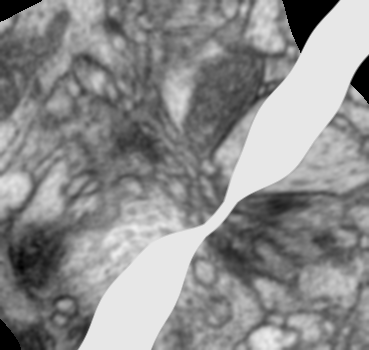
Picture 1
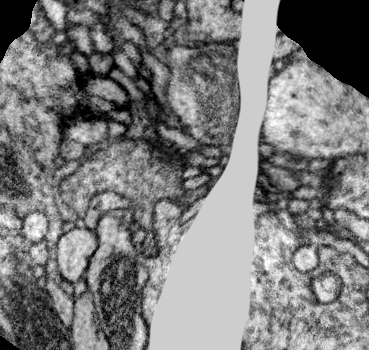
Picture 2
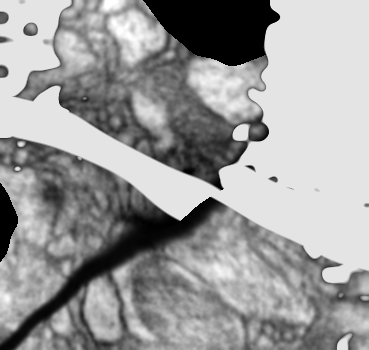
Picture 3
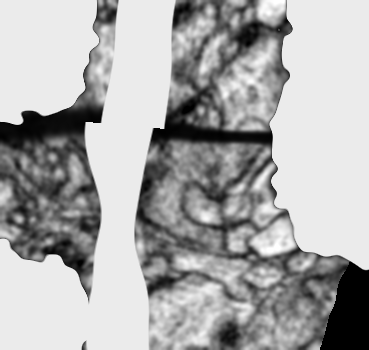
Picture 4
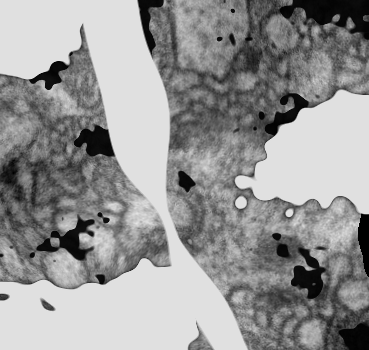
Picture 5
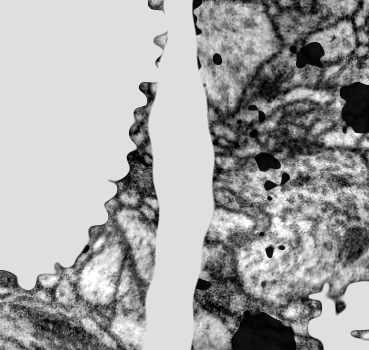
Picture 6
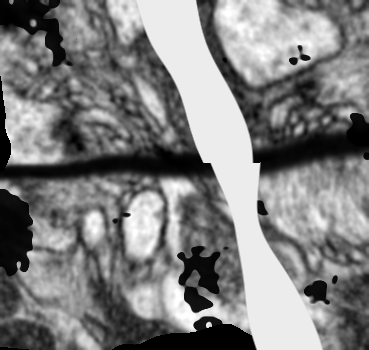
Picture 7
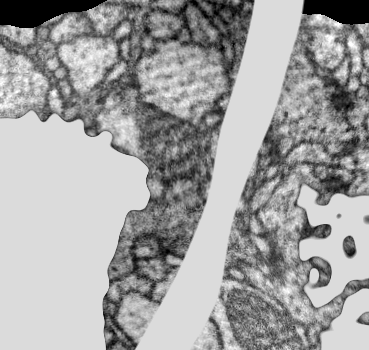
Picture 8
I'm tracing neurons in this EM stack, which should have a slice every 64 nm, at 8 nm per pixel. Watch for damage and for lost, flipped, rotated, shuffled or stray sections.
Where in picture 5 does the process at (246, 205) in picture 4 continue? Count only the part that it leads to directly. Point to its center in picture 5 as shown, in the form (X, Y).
(42, 214)

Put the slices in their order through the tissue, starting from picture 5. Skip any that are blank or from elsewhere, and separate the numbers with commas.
5, 6, 1, 2, 7, 3, 8, 4

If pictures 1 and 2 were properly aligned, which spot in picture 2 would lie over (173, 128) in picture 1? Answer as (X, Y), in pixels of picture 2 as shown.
(191, 126)

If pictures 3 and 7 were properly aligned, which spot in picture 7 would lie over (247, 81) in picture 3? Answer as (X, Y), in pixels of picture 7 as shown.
(273, 26)

